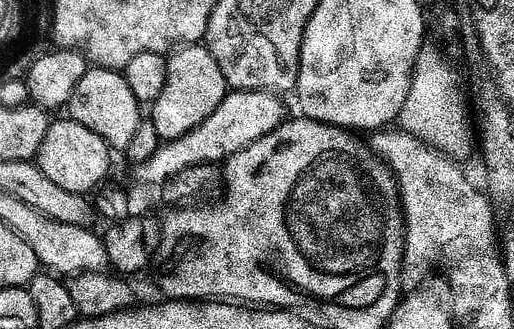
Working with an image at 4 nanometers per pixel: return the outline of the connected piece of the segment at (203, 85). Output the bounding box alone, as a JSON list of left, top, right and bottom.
[149,43,229,143]

